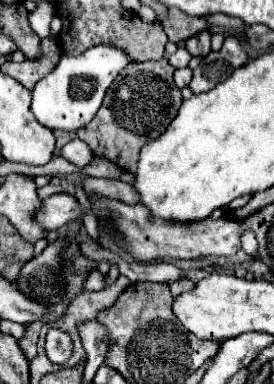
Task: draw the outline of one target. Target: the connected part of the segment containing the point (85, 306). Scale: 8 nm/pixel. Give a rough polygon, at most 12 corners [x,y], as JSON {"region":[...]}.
{"region":[[126,277],[96,293],[80,293],[56,325],[70,333],[74,355],[66,367],[86,361],[78,325],[116,301],[130,285]]}

